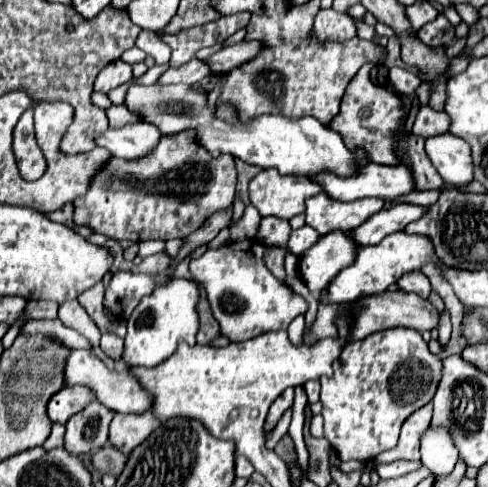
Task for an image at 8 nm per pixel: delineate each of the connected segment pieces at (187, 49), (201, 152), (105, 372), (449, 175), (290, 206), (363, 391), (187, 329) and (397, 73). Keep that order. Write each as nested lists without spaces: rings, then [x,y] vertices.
[[[214,23],[196,27],[196,29],[186,29],[176,35],[160,33],[158,37],[172,49],[170,67],[180,67],[190,59],[194,59],[196,53],[202,49],[202,45],[214,45],[226,39],[224,35],[214,35]]]
[[[194,131],[162,137],[152,157],[124,161],[112,157],[88,193],[76,199],[76,225],[90,225],[116,241],[176,239],[196,231],[212,213],[230,207],[236,191],[236,163],[228,153],[212,157],[198,141]]]
[[[70,349],[70,355],[66,357],[64,385],[86,385],[86,387],[90,387],[96,393],[96,399],[116,413],[132,413],[132,411],[140,413],[140,411],[150,409],[148,393],[144,393],[140,389],[136,379],[128,377],[126,367],[118,367],[112,371],[112,369],[108,369],[108,365],[100,357],[96,357],[88,349]]]
[[[440,133],[428,137],[426,153],[446,183],[466,185],[472,181],[470,149],[460,137],[452,133]]]
[[[264,169],[250,181],[250,201],[262,217],[276,215],[290,219],[304,213],[306,199],[320,191],[322,187],[310,177],[282,175],[276,169]]]
[[[406,327],[378,331],[368,335],[366,339],[344,345],[340,357],[334,361],[332,367],[334,367],[332,377],[320,379],[322,383],[320,401],[324,405],[322,409],[324,435],[330,441],[330,445],[338,451],[342,461],[350,461],[350,459],[368,461],[374,459],[378,453],[392,449],[398,441],[404,419],[412,415],[416,409],[424,407],[428,401],[432,401],[444,371],[442,359],[428,349],[428,343],[422,339],[422,335]]]
[[[170,277],[166,283],[156,285],[156,289],[142,297],[132,315],[128,317],[128,333],[124,339],[124,361],[126,365],[156,367],[168,359],[180,341],[196,345],[196,333],[200,329],[200,319],[196,305],[200,301],[200,283],[184,277]]]
[[[392,67],[388,79],[400,95],[408,95],[408,97],[412,97],[414,91],[418,89],[418,85],[422,83],[418,75],[414,75],[414,73],[410,73],[408,69],[402,69],[402,67]]]

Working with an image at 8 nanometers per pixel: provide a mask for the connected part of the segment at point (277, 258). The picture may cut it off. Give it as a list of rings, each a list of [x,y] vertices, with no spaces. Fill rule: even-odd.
[[[274,247],[268,251],[268,257],[266,257],[266,263],[268,263],[268,269],[272,271],[272,275],[280,281],[286,281],[286,271],[284,271],[284,257],[286,257],[286,251],[282,247]]]

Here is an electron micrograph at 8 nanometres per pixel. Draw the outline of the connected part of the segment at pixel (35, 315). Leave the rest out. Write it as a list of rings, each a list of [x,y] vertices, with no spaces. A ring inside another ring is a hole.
[[[28,301],[24,315],[30,319],[56,319],[58,303],[54,303],[54,301]]]

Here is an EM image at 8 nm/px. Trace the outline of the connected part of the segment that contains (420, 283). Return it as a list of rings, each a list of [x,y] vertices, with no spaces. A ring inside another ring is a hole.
[[[408,273],[398,279],[398,285],[400,285],[400,289],[412,291],[424,299],[428,299],[428,295],[430,295],[430,279],[424,273]]]

